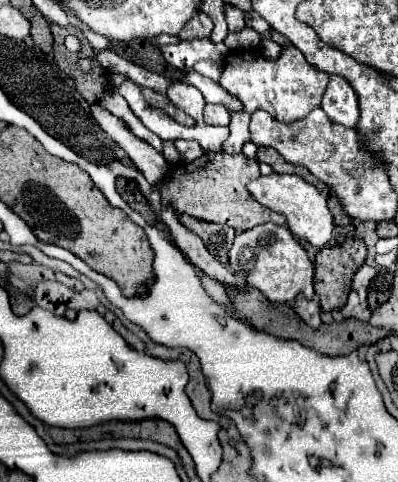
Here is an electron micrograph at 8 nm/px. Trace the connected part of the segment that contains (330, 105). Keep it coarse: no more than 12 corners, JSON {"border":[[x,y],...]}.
{"border":[[330,75],[322,107],[332,121],[356,127],[360,103],[348,79]]}

